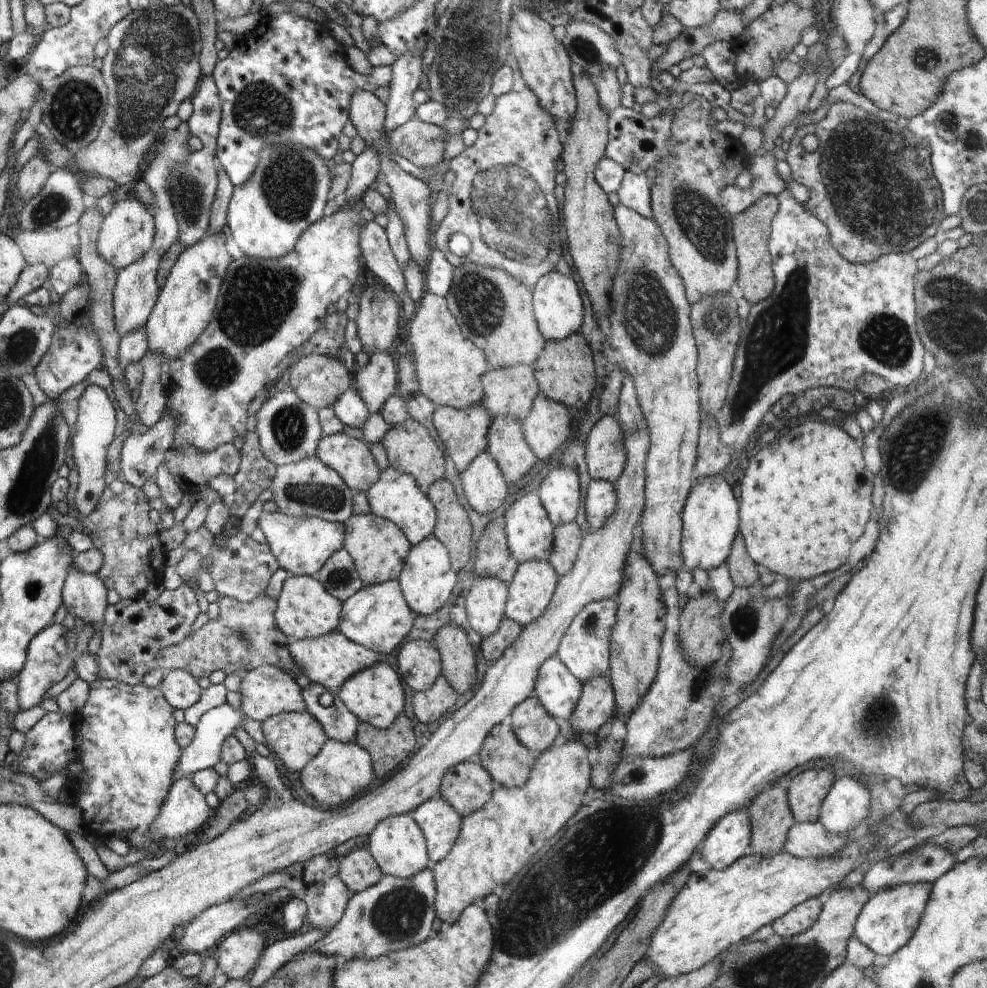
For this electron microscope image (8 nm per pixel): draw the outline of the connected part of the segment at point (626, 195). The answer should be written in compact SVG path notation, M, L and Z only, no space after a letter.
M628 172L617 191L620 197L619 205L630 208L642 217L653 218L651 210L651 180L644 173Z

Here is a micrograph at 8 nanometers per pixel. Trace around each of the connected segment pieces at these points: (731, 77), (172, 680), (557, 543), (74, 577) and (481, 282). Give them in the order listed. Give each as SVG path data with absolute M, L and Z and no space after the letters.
M715 41L701 55L704 57L704 65L706 64L707 70L713 75L716 82L728 91L738 89L745 83L736 77L736 58L731 51L730 42Z
M173 669L164 675L159 688L173 710L182 709L183 711L197 704L202 692L198 681L185 669Z
M576 523L560 524L553 529L553 548L549 562L559 578L573 568L583 536Z
M72 562L64 584L64 605L72 616L92 625L95 632L101 632L104 614L109 606L107 590L97 574L84 573Z
M467 261L464 265L454 267L453 280L445 296L447 308L454 316L463 336L472 342L487 359L490 368L512 367L515 365L534 366L548 342L538 331L533 312L533 292L521 281L500 268L477 265Z

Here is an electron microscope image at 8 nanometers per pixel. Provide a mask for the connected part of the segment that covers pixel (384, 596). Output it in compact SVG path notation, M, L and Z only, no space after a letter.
M396 579L378 584L364 585L353 596L342 602L338 631L355 644L387 657L413 628L415 614L403 598L400 584Z

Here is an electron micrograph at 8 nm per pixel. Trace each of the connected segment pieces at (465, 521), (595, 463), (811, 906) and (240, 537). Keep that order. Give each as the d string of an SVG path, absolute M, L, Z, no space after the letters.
M436 480L427 498L437 513L433 536L448 550L452 569L458 573L470 560L473 528L466 510L458 502L449 480Z
M604 416L594 424L586 441L585 460L590 479L615 484L622 475L626 458L618 420Z
M817 897L807 899L772 922L774 933L780 937L792 937L805 932L818 919L822 906Z
M239 530L234 536L226 537L226 540L215 540L213 563L206 572L212 577L219 595L250 603L263 594L276 570L279 570L278 562L267 544L258 544Z

